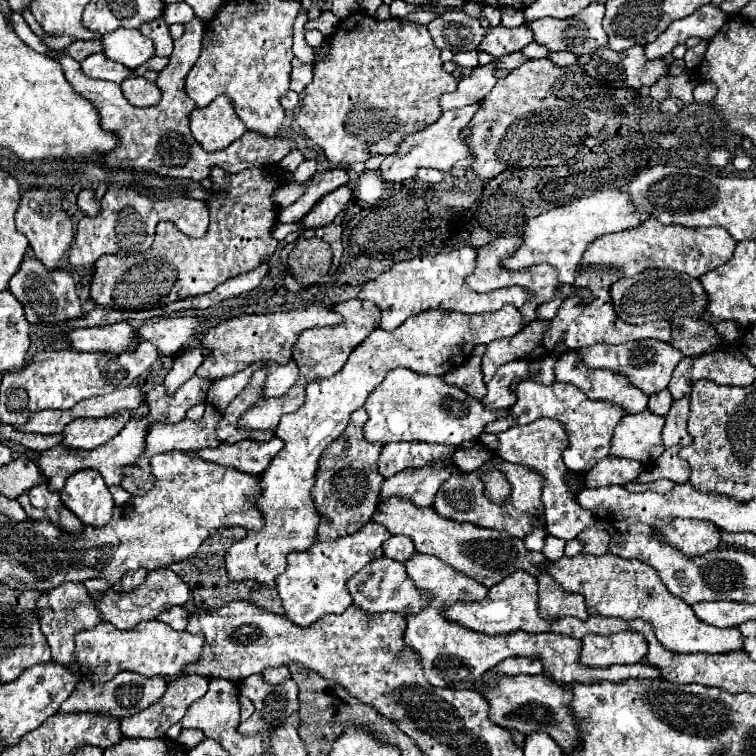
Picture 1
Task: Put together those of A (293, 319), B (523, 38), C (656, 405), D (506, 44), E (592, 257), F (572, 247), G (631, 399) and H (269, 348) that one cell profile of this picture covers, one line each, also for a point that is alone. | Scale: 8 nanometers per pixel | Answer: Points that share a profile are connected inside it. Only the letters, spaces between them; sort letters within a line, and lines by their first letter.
A H
B D
C
E
F
G

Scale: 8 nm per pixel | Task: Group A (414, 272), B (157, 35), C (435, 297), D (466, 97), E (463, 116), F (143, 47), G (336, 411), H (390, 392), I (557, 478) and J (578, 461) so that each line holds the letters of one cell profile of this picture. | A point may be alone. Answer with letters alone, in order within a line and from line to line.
A C
B
D
E
F
G
H
I
J

